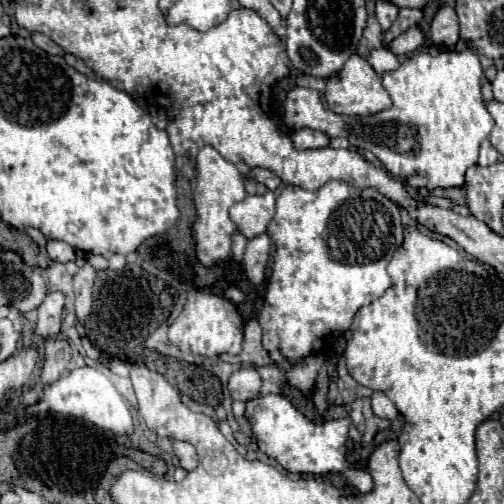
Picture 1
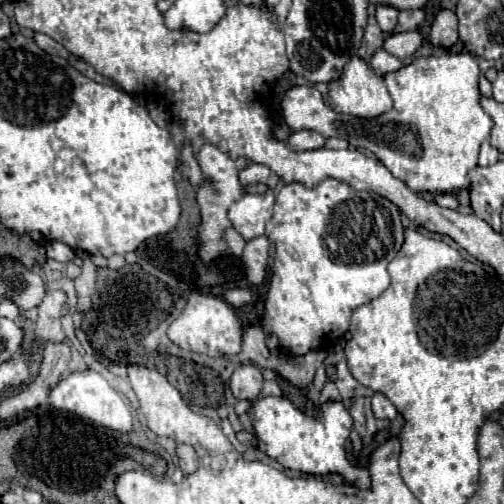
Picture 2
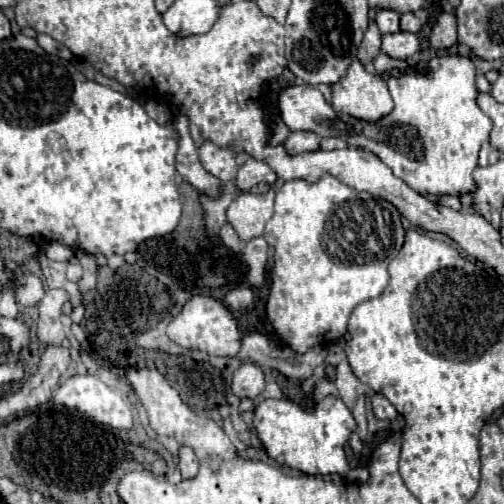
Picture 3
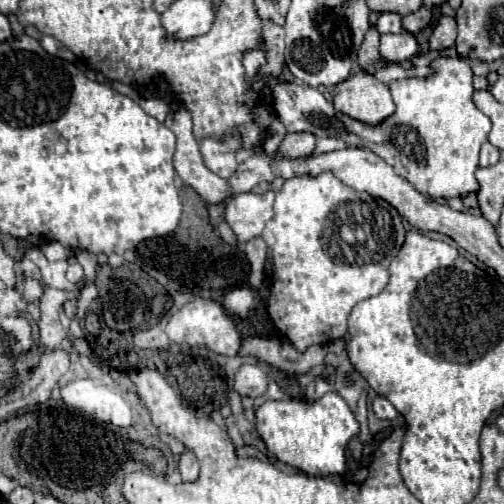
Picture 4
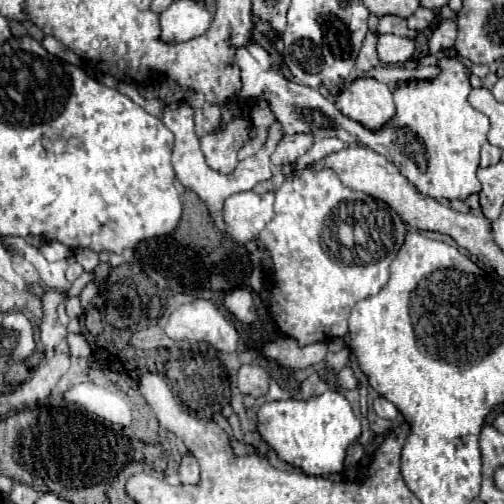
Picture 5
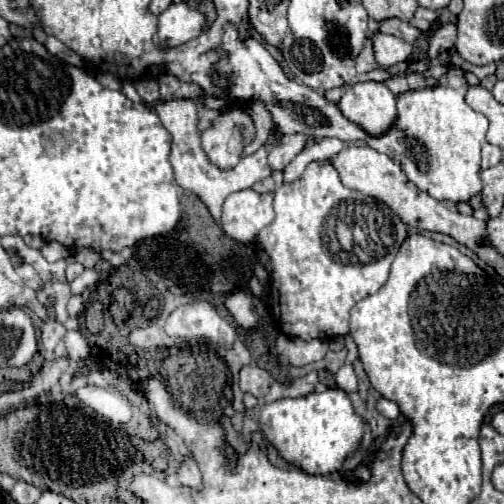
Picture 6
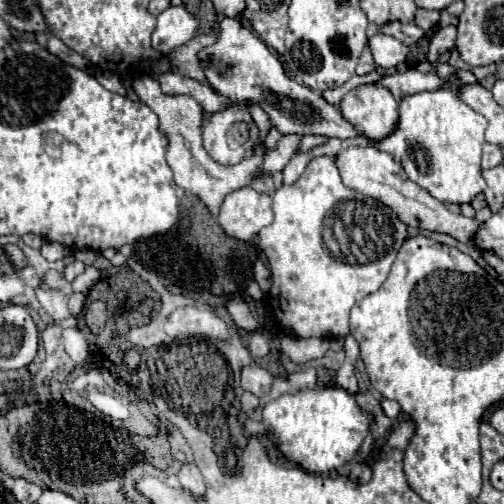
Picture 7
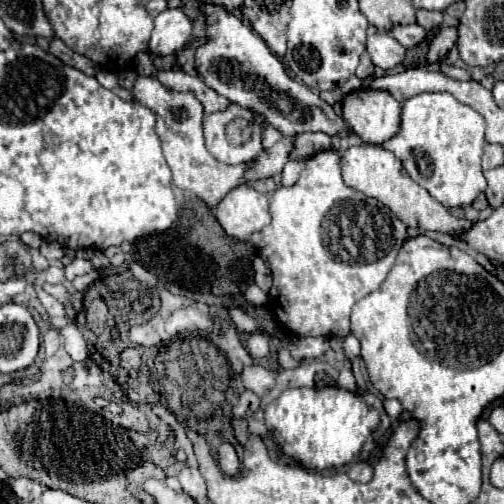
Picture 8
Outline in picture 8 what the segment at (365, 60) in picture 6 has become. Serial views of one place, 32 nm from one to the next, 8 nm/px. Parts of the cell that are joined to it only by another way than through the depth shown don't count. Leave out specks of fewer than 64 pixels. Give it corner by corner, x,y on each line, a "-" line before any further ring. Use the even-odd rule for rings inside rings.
364,52
362,58
360,58
360,64
358,64
358,68
356,68
356,76
358,76
358,78
366,78
366,76
374,74
374,70
376,70
376,66
372,64
368,52

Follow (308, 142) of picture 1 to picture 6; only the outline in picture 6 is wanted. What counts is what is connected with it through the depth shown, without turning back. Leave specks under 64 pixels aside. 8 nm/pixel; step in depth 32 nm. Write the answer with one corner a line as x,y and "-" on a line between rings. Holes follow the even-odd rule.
292,134
292,136
282,136
274,150
268,156
268,164
272,164
274,170
284,170
308,144
308,136
304,134

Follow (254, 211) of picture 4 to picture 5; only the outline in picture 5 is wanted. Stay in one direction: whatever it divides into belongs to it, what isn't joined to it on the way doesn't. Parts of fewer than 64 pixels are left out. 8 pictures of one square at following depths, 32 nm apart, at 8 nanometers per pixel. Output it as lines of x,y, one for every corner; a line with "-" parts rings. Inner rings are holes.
248,190
230,196
224,202
224,222
228,234
238,244
246,244
248,240
258,238
258,234
274,216
272,204
274,204
274,192
256,194

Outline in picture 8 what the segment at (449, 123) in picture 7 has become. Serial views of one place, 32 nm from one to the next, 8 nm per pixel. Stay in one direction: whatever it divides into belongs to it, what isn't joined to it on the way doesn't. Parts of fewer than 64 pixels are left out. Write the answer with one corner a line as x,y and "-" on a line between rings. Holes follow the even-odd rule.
424,92
402,104
400,132
386,140
382,148
402,158
408,176
426,188
432,198
448,208
456,208
472,204
486,190
480,166
484,128
484,118
470,106
460,104
450,92

